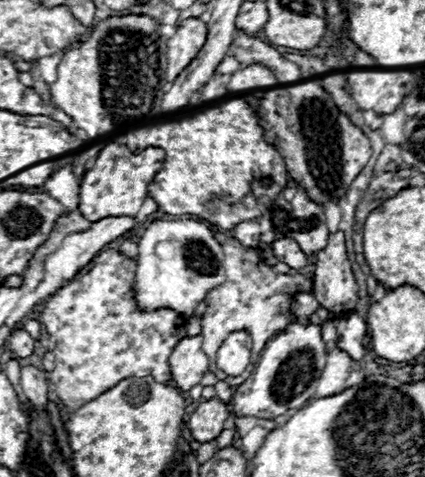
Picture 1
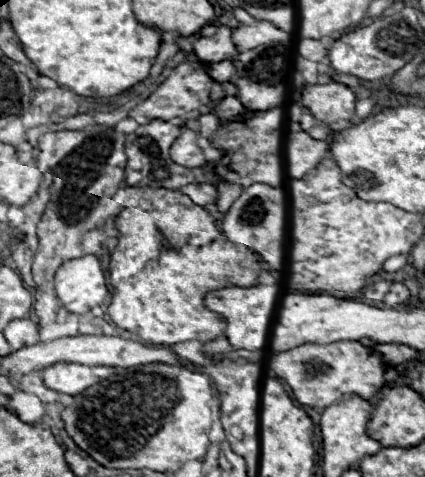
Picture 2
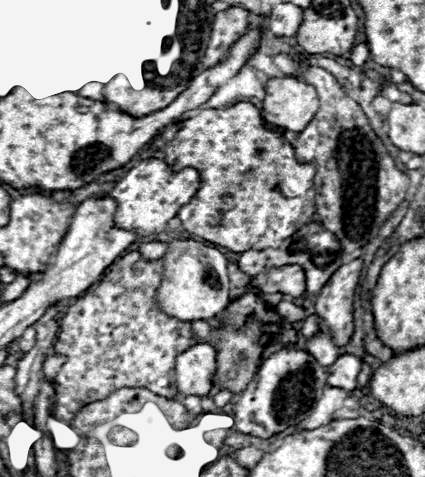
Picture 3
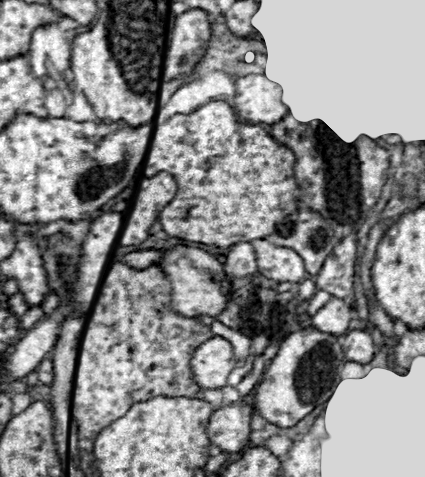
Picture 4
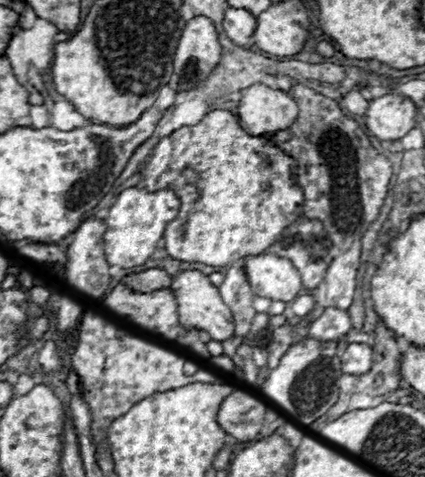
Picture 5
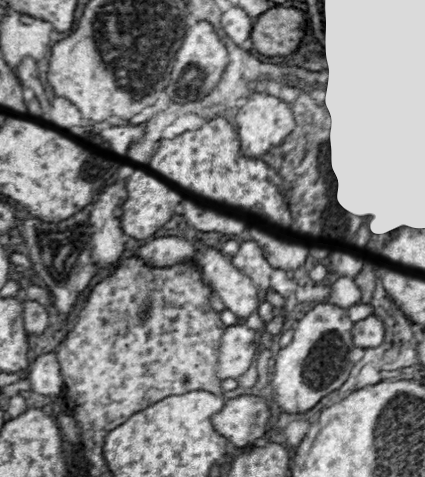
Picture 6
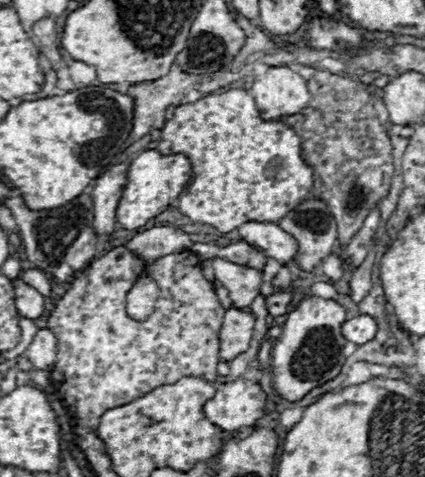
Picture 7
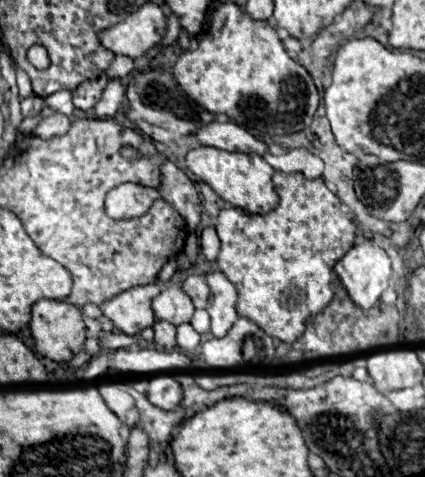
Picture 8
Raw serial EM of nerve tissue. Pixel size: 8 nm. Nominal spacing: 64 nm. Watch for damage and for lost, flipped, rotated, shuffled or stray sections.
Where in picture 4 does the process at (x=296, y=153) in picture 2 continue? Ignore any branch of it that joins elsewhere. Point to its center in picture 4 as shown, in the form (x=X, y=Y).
(x=213, y=361)

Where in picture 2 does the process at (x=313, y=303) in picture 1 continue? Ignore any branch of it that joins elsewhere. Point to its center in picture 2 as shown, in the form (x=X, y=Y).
(x=229, y=108)

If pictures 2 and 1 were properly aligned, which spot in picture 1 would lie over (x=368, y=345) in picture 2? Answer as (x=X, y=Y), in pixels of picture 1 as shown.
(x=7, y=276)

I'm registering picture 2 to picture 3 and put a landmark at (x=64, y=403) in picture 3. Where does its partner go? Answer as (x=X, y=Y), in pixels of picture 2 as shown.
(x=420, y=223)

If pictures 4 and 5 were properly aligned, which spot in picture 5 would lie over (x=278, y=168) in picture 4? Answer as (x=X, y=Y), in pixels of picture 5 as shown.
(x=279, y=174)

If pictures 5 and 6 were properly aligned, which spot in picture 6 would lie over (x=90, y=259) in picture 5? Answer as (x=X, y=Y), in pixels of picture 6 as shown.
(x=108, y=230)

